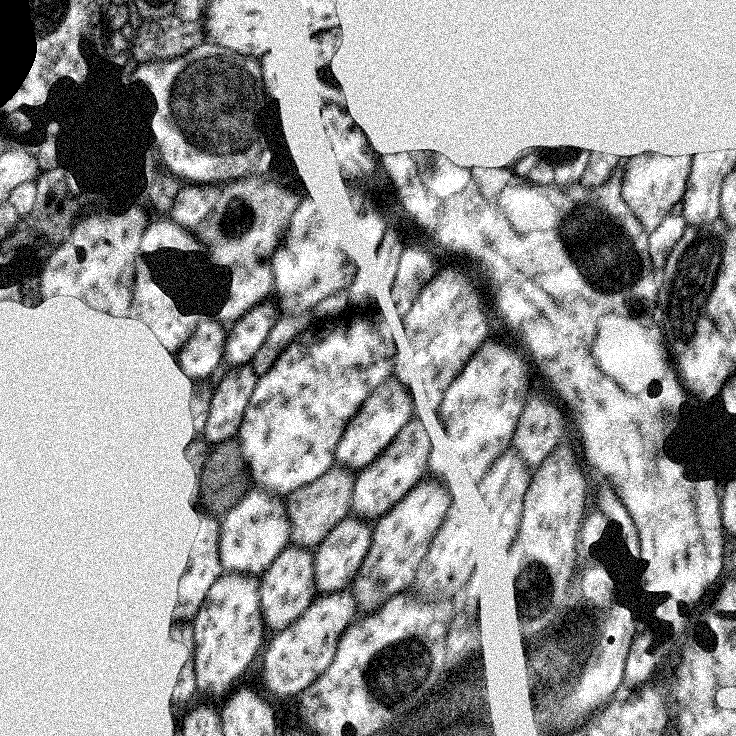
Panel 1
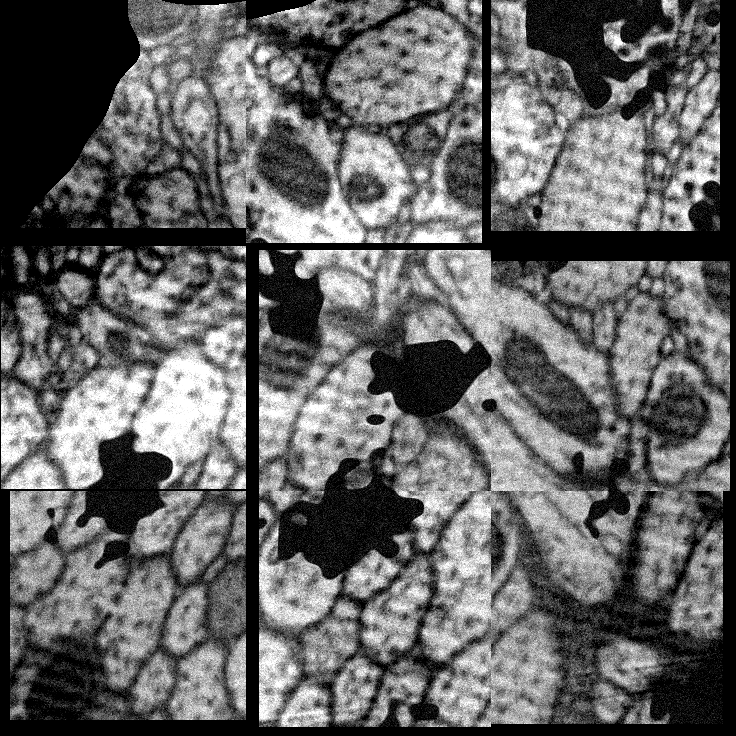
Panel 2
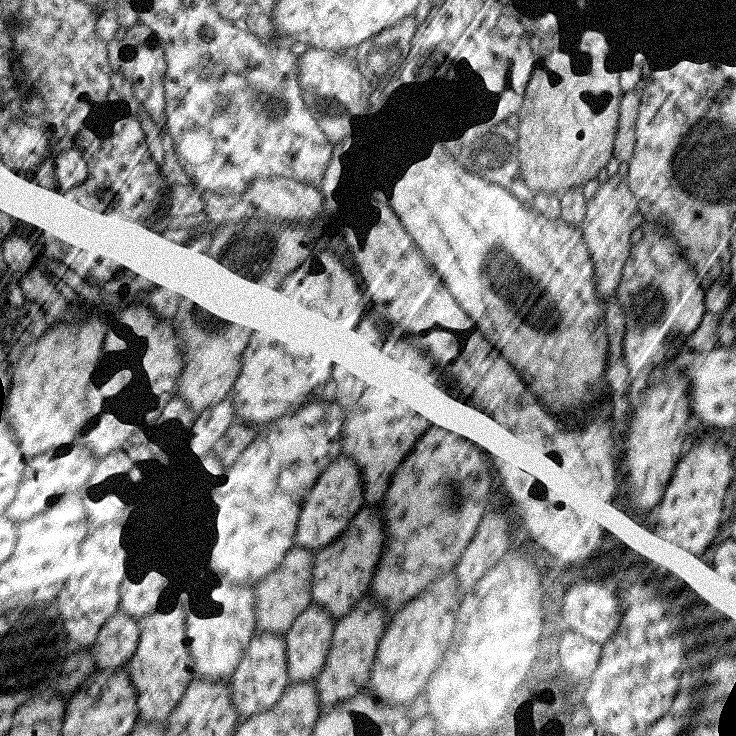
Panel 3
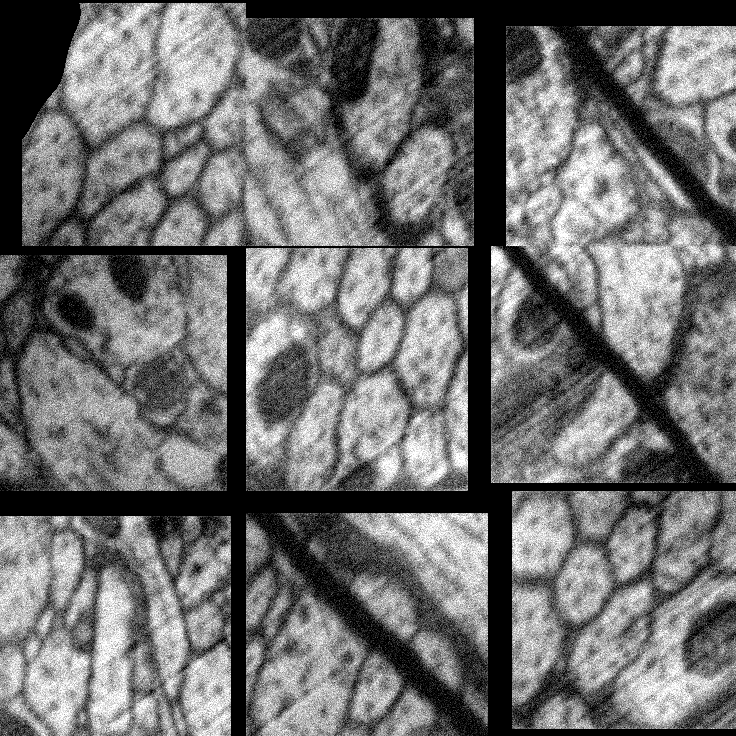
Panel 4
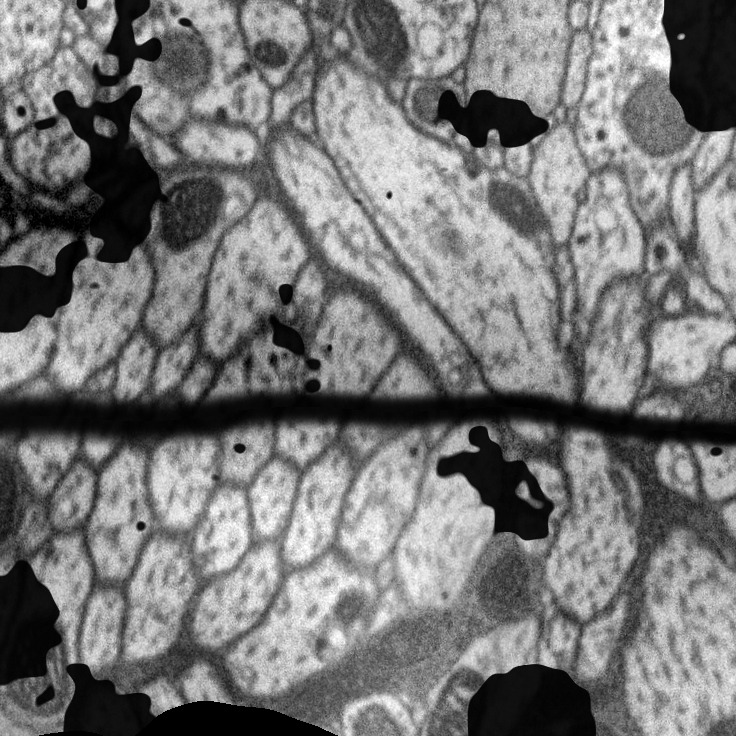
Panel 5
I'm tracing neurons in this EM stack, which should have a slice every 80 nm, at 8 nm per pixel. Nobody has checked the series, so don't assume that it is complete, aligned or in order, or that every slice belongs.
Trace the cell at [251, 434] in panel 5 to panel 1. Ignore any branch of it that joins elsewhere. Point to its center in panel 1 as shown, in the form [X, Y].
[318, 508]

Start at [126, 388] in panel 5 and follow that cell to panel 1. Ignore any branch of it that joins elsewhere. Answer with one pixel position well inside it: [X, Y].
[200, 357]

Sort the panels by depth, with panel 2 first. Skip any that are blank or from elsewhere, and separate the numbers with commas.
2, 3, 5, 4, 1

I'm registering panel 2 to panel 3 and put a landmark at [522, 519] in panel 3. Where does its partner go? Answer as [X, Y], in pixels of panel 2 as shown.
[552, 566]

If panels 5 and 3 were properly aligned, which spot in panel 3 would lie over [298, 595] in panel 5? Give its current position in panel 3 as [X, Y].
[341, 720]

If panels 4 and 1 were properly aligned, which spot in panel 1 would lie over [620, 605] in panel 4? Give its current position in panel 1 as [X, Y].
[310, 626]

